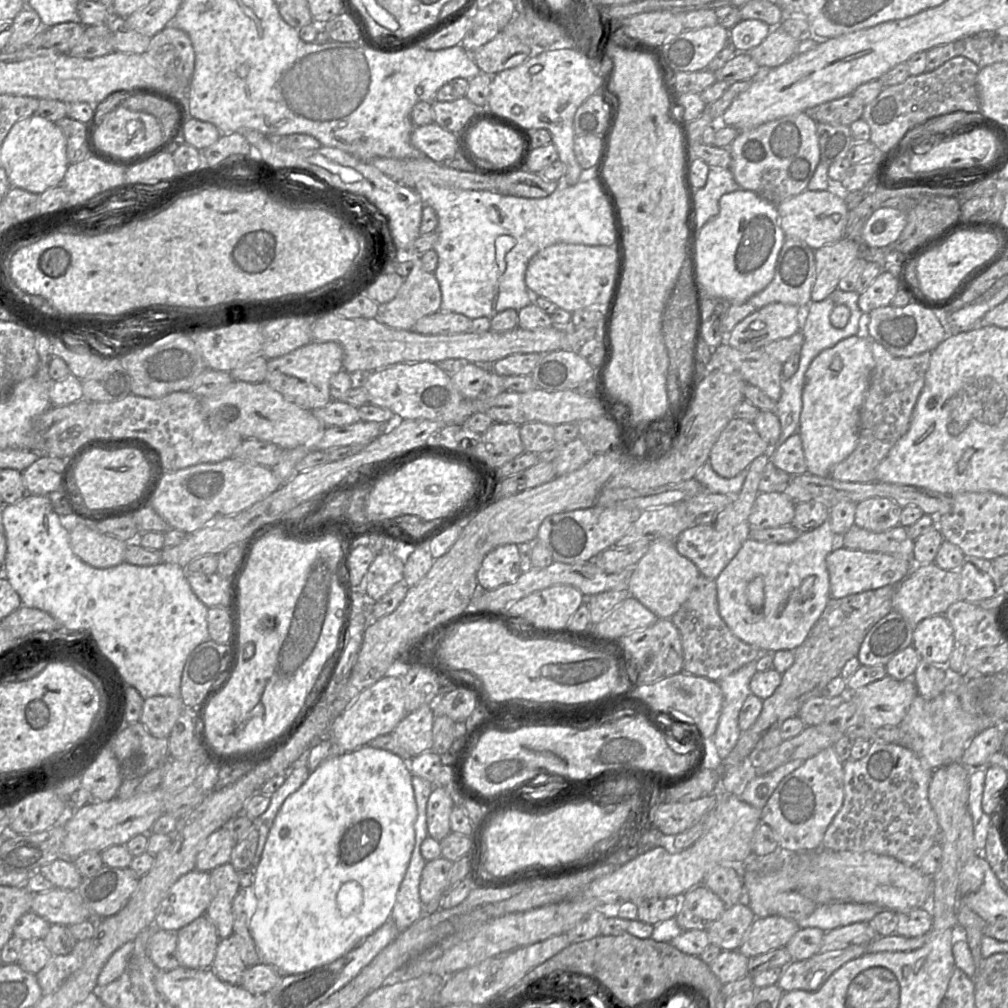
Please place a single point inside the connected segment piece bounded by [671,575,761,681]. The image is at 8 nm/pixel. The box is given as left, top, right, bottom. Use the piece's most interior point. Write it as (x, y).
(710, 650)

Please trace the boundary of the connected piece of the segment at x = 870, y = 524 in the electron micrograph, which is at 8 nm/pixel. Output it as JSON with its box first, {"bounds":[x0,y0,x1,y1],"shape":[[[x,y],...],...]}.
{"bounds":[854,498,902,533],"shape":[[[868,498],[856,504],[854,524],[874,533],[900,525],[902,508],[888,498]]]}

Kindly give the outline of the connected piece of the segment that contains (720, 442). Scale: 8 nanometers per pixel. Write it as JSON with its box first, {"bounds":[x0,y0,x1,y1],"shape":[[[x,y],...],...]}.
{"bounds":[708,418,769,478],"shape":[[[733,418],[713,445],[708,461],[719,476],[733,478],[747,469],[757,457],[767,454],[769,451],[769,444],[761,438],[753,423]]]}

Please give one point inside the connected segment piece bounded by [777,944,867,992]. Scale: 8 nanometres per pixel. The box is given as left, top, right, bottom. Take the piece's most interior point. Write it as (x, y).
(810, 974)

